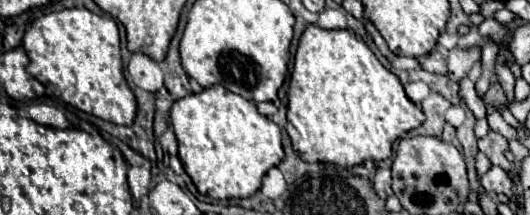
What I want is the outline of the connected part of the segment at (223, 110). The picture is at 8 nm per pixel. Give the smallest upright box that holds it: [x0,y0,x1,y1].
[170,85,284,199]

